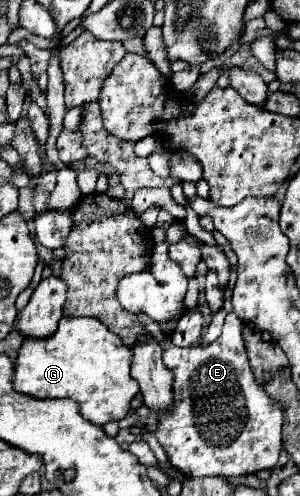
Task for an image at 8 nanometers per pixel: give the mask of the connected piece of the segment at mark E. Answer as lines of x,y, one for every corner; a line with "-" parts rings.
228,313
222,335
206,347
180,349
172,345
172,333
164,335
163,361
174,373
174,411
158,417
156,439
168,455
168,461
186,477
236,477
272,469
282,451
282,407
256,383
250,361
246,371
246,349
242,341
242,321

